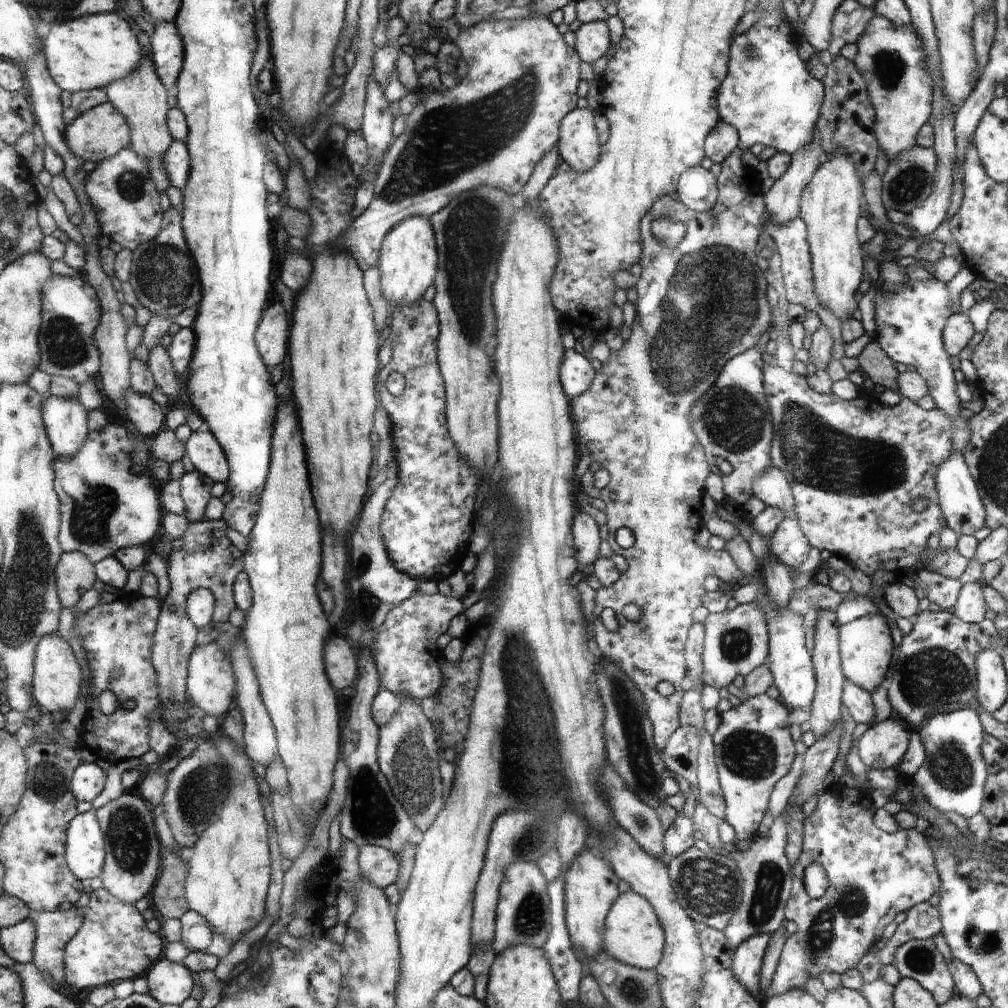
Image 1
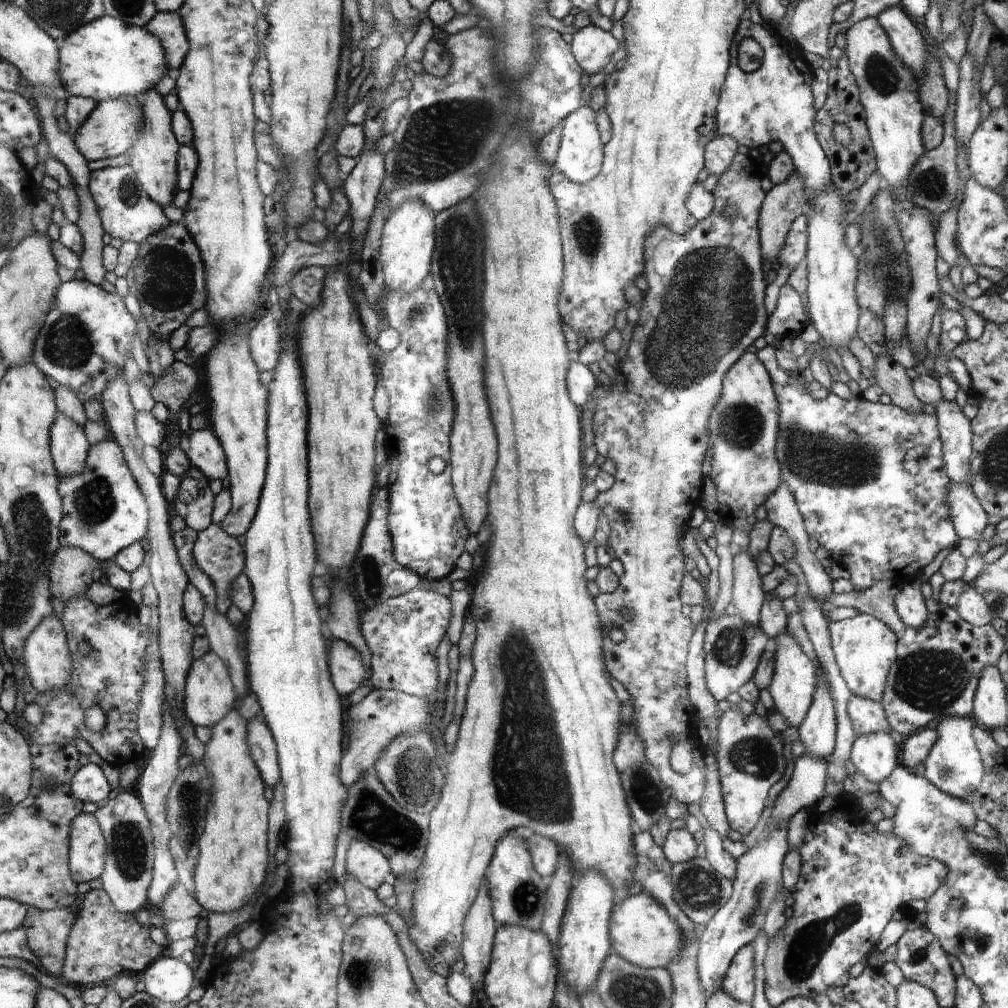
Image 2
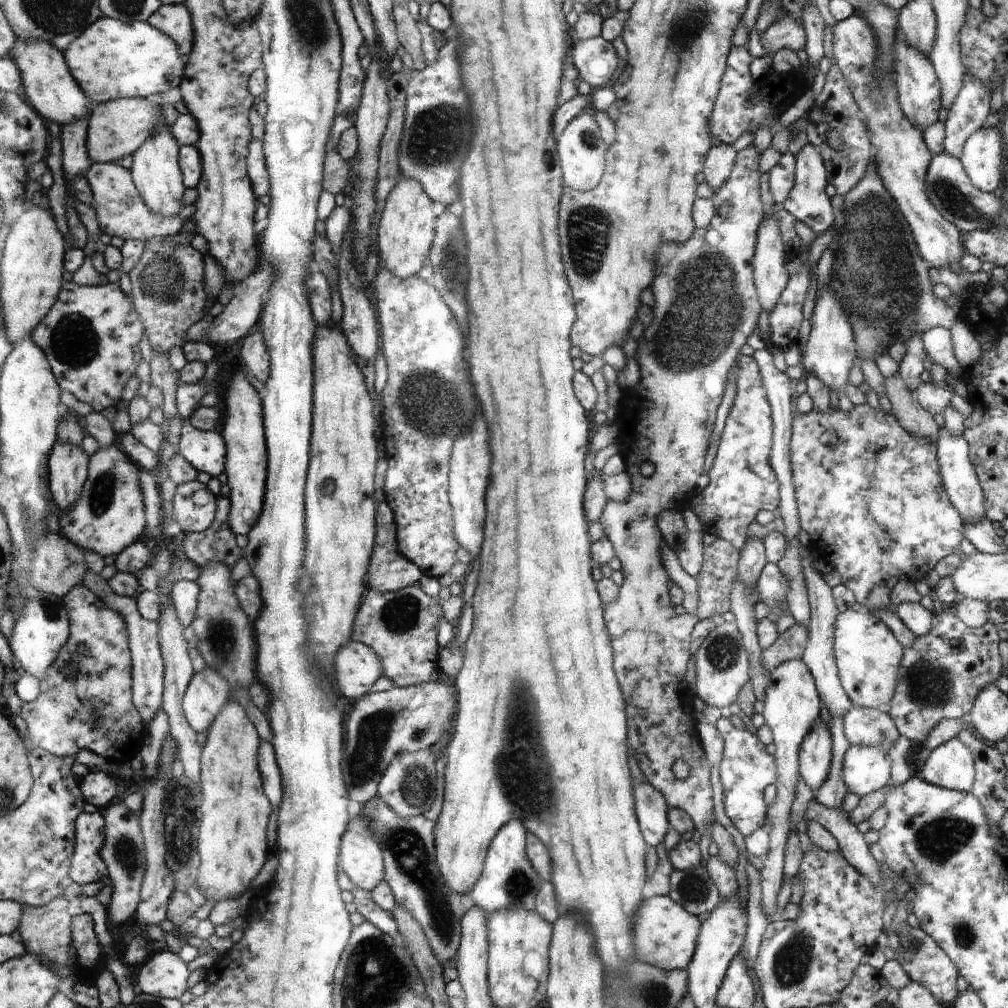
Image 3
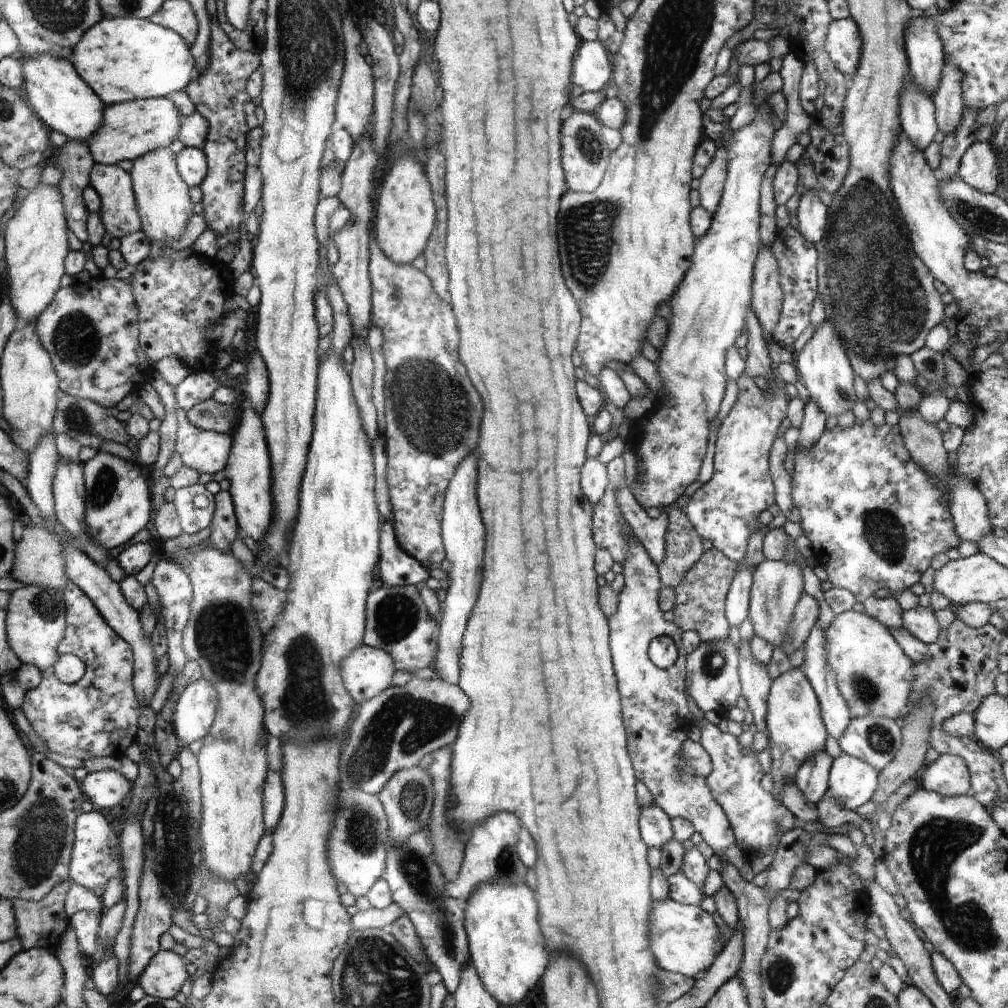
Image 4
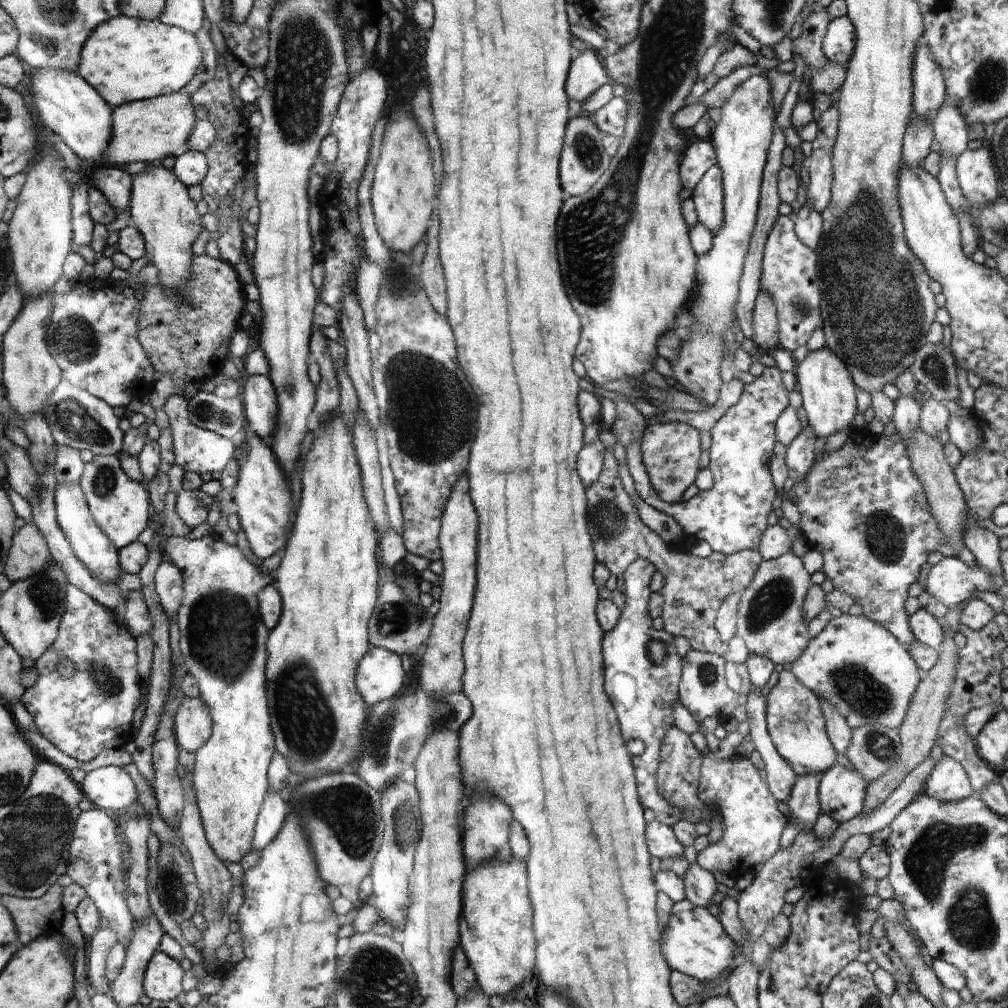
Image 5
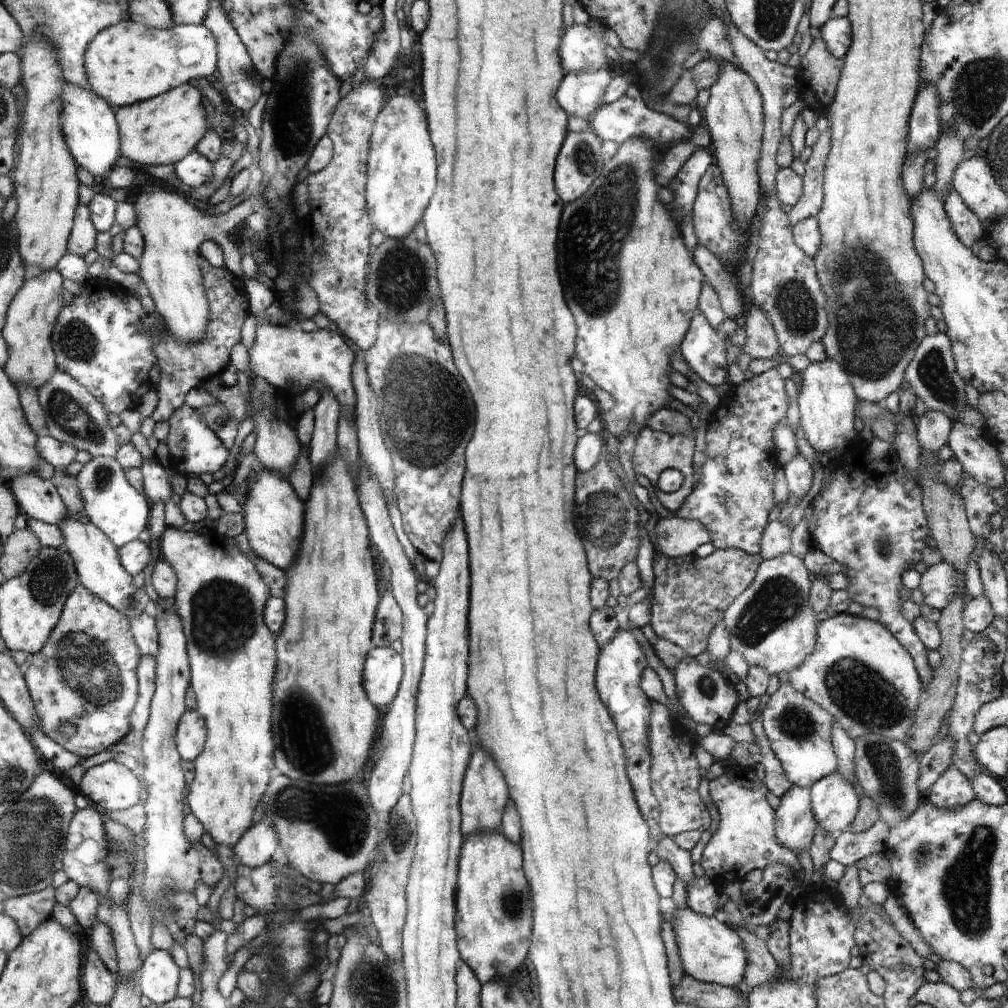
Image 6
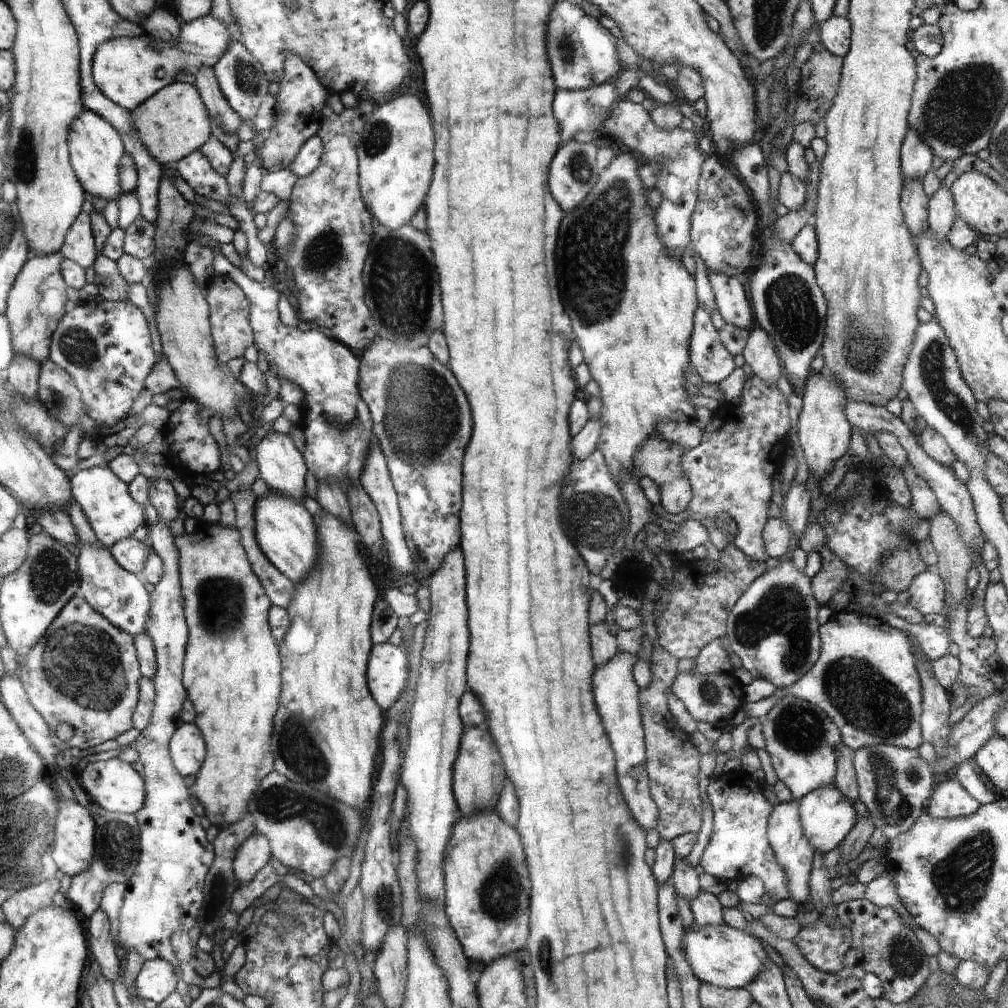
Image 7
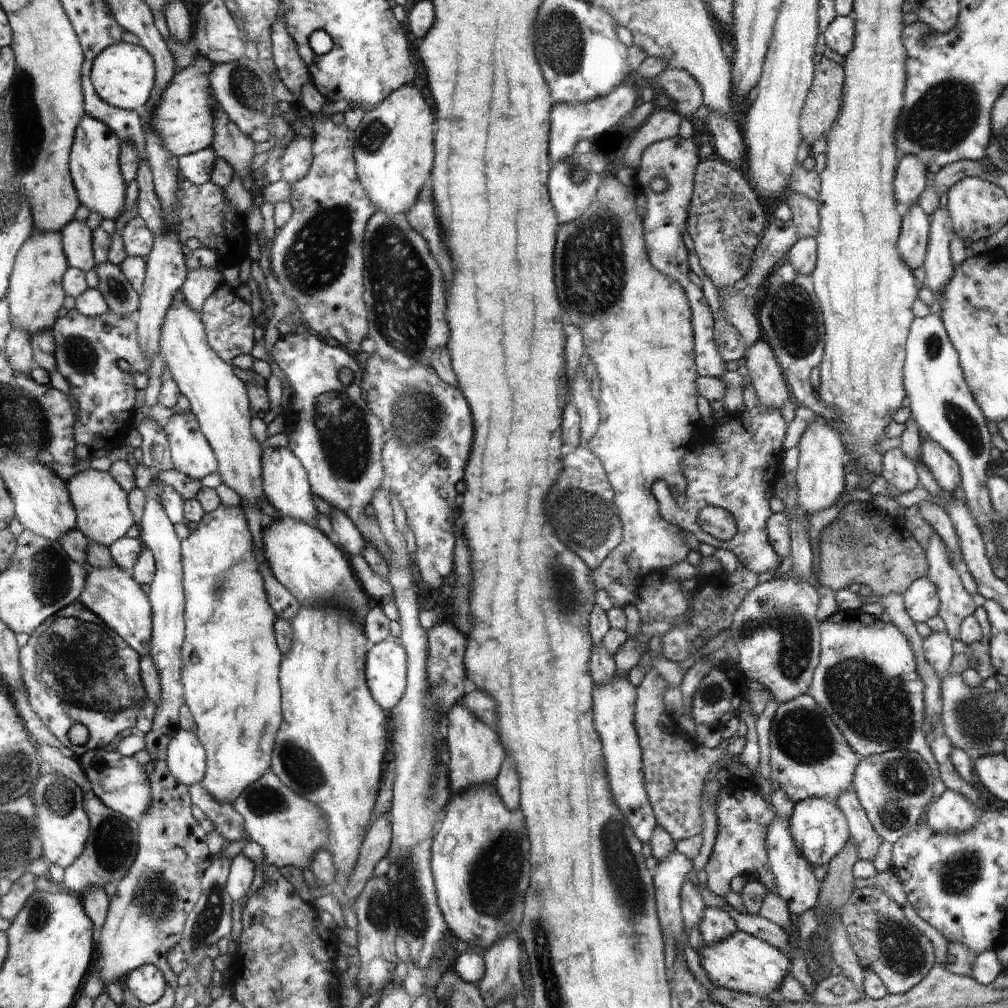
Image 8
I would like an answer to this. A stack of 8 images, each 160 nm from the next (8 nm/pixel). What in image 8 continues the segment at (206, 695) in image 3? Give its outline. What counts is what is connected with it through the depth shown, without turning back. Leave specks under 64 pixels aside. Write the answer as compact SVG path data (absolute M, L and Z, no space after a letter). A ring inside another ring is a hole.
M179 729L169 743L167 756L170 774L187 787L204 778L207 754L197 733Z

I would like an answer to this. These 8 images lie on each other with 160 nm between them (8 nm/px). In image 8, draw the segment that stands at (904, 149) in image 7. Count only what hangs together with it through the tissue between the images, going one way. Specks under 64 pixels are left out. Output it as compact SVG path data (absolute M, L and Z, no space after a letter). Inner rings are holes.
M904 155L897 164L897 174L893 185L896 189L898 208L907 211L914 203L918 203L922 191L927 185L926 166L914 155Z

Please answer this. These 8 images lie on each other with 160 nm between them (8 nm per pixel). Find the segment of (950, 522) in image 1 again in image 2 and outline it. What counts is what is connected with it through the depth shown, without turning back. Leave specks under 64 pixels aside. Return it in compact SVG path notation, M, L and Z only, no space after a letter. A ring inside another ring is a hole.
M951 484L950 518L958 539L978 542L988 526L988 516L968 484Z

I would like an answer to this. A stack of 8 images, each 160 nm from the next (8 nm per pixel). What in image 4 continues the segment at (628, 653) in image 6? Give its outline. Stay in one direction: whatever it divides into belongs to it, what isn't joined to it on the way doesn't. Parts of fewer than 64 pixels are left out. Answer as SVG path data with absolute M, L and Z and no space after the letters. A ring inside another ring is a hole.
M628 525L629 546L624 569L624 589L618 595L620 602L616 614L610 618L609 648L614 660L614 676L622 698L624 728L628 738L628 754L636 770L636 778L652 794L654 804L664 809L670 818L688 820L695 832L712 848L714 855L728 860L738 868L742 878L751 882L754 878L749 858L740 851L732 826L724 810L714 801L712 790L702 776L696 776L688 760L682 756L682 742L688 739L693 726L688 718L686 698L686 652L682 647L683 631L674 622L664 620L658 604L662 588L657 565L650 559L644 546L637 541L634 530ZM668 636L678 648L678 659L668 670L657 668L648 657L650 642L656 637Z

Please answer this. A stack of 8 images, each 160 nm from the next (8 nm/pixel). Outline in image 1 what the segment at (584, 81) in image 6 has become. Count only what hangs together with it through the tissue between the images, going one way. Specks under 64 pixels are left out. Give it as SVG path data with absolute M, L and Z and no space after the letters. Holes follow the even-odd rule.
M606 21L582 24L576 32L576 44L574 45L581 63L592 65L592 62L596 62L600 56L607 56L611 39Z

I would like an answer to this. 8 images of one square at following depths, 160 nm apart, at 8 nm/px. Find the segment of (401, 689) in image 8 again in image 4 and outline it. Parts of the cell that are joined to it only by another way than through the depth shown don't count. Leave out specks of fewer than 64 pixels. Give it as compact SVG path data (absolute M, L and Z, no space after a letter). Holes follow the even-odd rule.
M363 642L346 659L343 667L345 688L360 705L388 691L396 671L395 661L388 652L367 646Z

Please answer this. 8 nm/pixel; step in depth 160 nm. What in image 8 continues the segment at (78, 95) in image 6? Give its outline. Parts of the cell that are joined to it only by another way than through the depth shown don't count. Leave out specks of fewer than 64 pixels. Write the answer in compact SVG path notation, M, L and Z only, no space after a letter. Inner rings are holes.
M92 116L80 120L76 129L70 168L72 169L73 184L77 189L77 197L90 212L96 212L104 219L115 218L122 214L126 204L128 182L121 171L121 141L120 137L103 121Z

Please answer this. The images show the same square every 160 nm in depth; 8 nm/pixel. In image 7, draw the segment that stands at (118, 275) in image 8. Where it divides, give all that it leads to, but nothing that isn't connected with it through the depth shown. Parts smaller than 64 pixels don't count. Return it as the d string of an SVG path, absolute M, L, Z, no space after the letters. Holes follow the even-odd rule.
M100 253L93 264L100 298L112 302L128 301L129 284L124 280L117 267L117 262Z

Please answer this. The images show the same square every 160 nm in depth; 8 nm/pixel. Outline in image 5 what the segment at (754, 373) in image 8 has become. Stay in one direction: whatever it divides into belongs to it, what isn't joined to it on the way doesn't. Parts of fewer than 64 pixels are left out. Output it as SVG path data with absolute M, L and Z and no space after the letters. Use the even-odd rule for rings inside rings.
M762 288L755 299L752 329L752 340L763 353L773 353L779 346L776 308L770 294Z

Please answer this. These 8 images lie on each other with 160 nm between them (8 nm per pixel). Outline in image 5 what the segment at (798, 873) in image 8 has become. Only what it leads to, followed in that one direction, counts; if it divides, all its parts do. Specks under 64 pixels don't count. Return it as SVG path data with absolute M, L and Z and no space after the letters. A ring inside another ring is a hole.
M806 774L797 778L790 798L786 805L792 811L792 829L799 831L800 829L813 830L819 816L821 816L820 797L818 796L818 788L820 788L822 774Z

